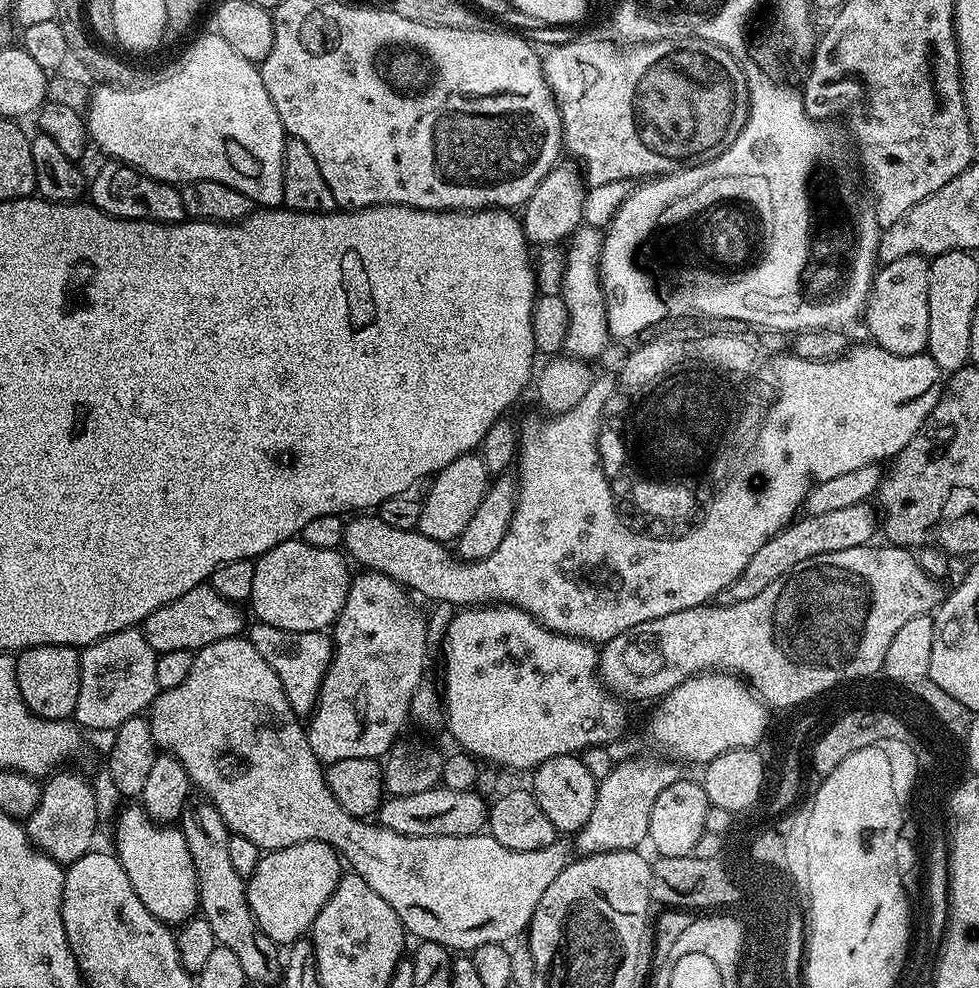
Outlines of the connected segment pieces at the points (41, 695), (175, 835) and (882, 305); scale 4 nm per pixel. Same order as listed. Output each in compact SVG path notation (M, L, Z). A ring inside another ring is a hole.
M65 644L23 649L15 657L18 690L28 709L44 720L66 720L76 711L80 685L80 652Z
M135 807L126 809L116 820L115 855L120 857L126 878L130 878L130 886L134 886L134 894L142 898L142 906L163 924L179 926L197 915L200 902L186 838L179 827L152 820L143 807Z
M917 254L898 258L884 264L876 272L869 294L868 306L864 309L862 323L868 327L871 339L890 354L899 356L918 356L927 349L930 330L930 286L929 261Z

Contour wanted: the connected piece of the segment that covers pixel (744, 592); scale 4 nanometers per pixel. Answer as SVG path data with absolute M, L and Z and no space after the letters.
M865 502L858 506L846 506L839 510L830 510L827 514L805 515L797 518L770 542L758 549L758 554L750 558L746 570L738 574L738 578L730 589L731 599L735 602L746 602L746 598L754 598L754 594L762 594L770 582L782 578L798 562L806 562L806 558L818 558L818 554L834 554L834 550L854 550L854 546L872 544L872 535L878 532L878 512L871 503Z

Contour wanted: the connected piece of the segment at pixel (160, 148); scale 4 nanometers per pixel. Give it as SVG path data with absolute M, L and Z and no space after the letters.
M215 34L204 36L201 40L196 40L188 48L188 53L180 60L180 65L173 72L165 74L161 80L156 80L153 84L139 86L117 86L114 84L101 83L93 87L90 92L90 99L86 105L86 123L88 134L93 145L96 144L105 152L105 157L121 164L129 164L132 168L144 173L151 180L161 180L163 184L175 184L177 186L190 186L199 180L209 180L210 182L222 182L226 186L234 186L234 190L242 190L246 198L252 200L253 205L261 209L279 208L284 203L284 141L286 133L282 122L278 118L278 110L274 110L274 102L270 102L270 94L266 94L266 86L262 86L260 69L255 64L251 64L242 54L235 52L225 40Z

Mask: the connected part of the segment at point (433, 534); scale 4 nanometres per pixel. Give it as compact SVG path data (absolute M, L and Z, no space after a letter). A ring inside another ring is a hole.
M468 452L462 458L454 458L450 466L446 466L431 477L428 493L422 506L419 532L426 538L434 538L441 542L454 542L466 530L470 518L478 510L482 498L488 493L490 475L480 454Z

